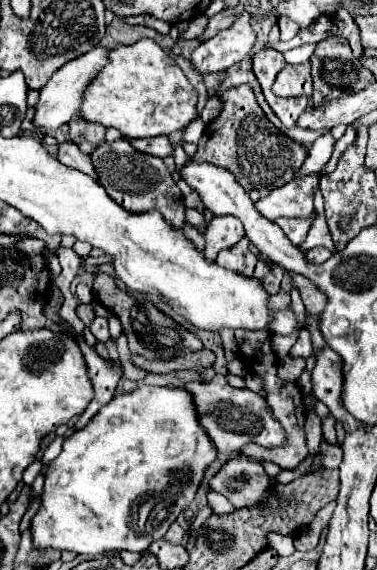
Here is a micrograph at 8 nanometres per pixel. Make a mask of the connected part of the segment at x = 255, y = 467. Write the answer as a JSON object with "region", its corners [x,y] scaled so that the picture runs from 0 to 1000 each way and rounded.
{"region":[[[613,800],[560,839],[554,853],[592,867],[623,891],[639,891],[682,884],[719,856],[708,846],[719,842],[682,807]]]}

